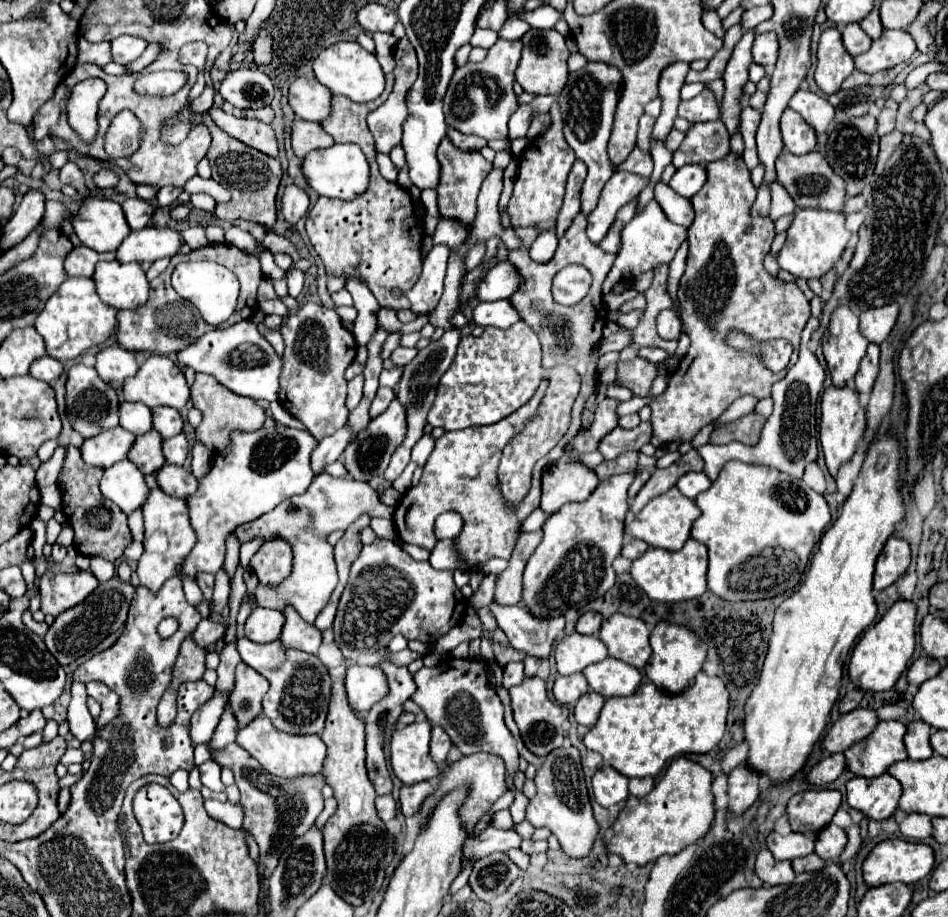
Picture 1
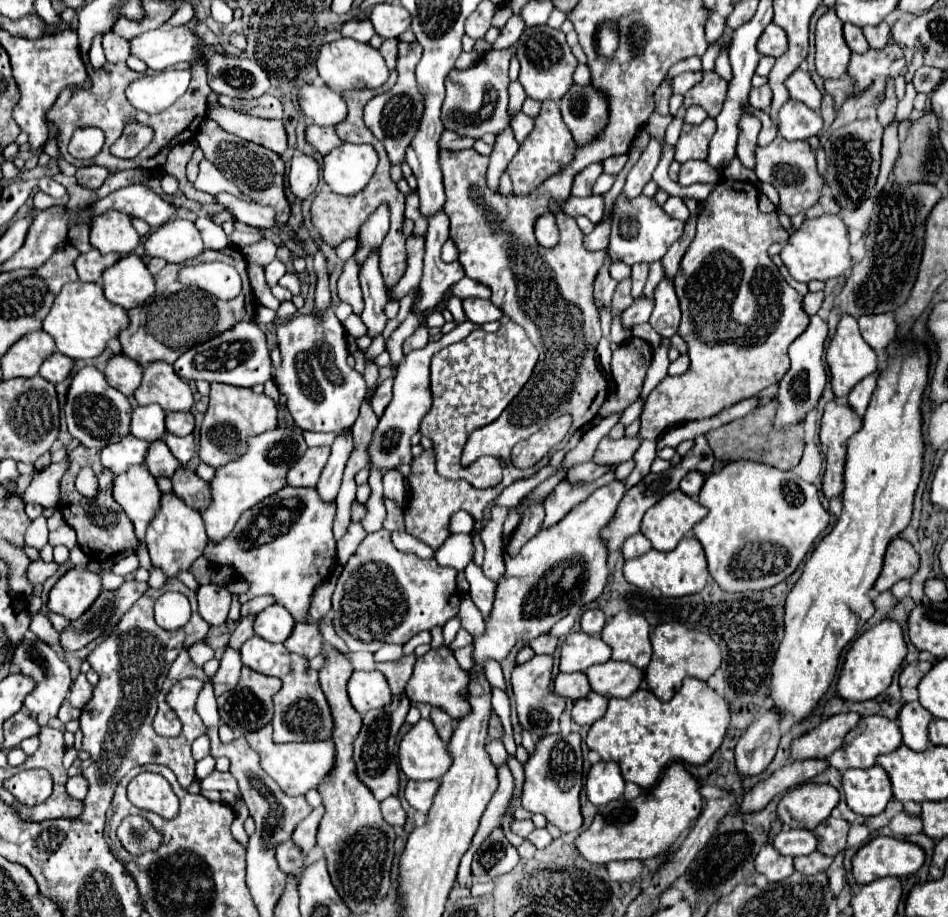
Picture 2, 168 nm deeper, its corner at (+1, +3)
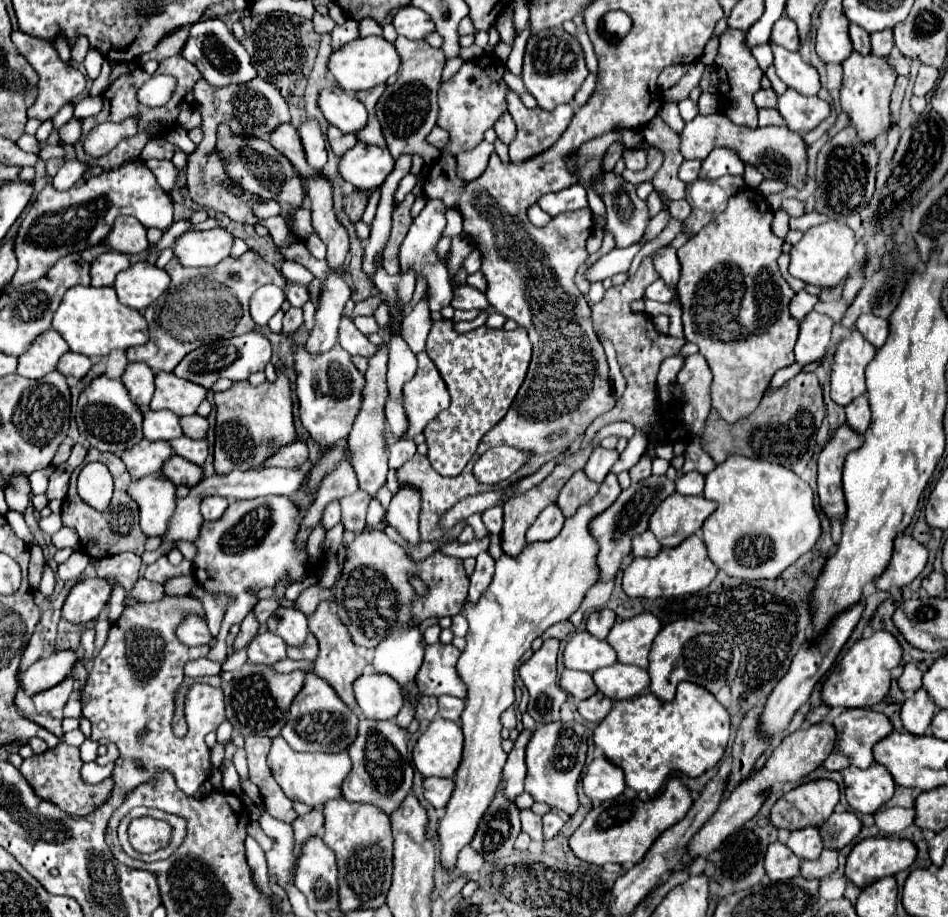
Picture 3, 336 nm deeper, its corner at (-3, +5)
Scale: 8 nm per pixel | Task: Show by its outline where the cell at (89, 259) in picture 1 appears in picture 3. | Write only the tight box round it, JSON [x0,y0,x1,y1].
[90,252,130,286]

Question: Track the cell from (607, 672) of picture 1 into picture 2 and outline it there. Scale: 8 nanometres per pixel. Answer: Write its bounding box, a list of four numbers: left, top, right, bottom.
[586,660,644,698]

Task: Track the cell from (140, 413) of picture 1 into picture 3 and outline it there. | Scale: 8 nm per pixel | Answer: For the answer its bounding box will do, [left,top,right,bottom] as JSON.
[144,410,182,440]

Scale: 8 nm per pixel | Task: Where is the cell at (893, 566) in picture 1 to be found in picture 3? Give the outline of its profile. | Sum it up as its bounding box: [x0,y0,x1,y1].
[874,534,928,590]

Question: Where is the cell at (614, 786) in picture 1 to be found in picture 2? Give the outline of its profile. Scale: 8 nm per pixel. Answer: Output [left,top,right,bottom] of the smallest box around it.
[586,762,624,806]

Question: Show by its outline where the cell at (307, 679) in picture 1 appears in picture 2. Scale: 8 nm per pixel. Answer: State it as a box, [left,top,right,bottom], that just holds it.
[240,636,332,742]

